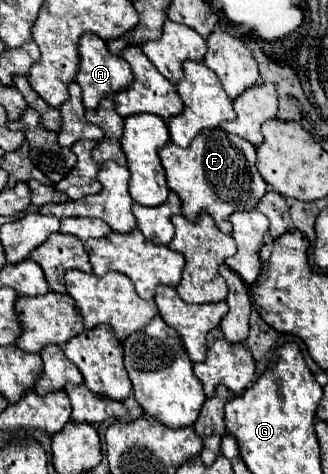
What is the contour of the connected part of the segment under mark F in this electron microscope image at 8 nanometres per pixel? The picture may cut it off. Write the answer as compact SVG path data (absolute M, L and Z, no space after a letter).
M222 129L200 131L186 149L166 143L158 149L158 157L166 171L170 191L182 201L182 215L186 219L196 219L204 211L224 233L232 231L228 217L234 211L254 209L268 187L256 169L256 147Z

